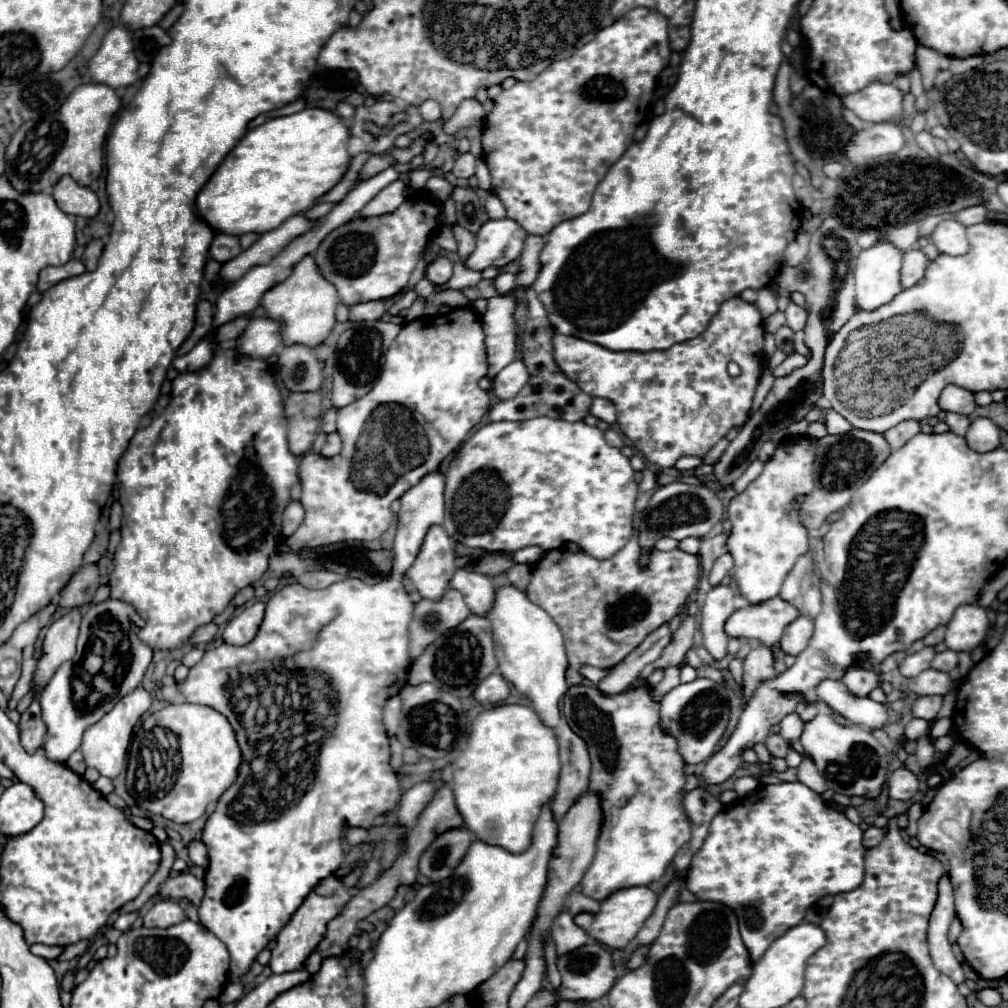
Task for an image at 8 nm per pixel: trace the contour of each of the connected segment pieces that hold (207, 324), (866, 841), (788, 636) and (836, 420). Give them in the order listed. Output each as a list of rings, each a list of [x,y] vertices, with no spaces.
[[[201,300],[197,304],[197,320],[195,328],[189,334],[189,338],[183,342],[183,346],[177,350],[177,354],[187,354],[195,344],[199,344],[213,328],[213,306],[207,300]]]
[[[869,826],[869,828],[865,830],[865,834],[863,834],[863,846],[865,846],[865,848],[873,848],[873,846],[877,846],[877,844],[883,840],[883,836],[885,836],[885,830],[883,830],[883,828]]]
[[[799,616],[797,620],[793,620],[785,628],[785,632],[783,632],[781,640],[779,640],[779,648],[785,654],[797,656],[799,652],[803,652],[807,648],[811,636],[813,636],[813,620],[807,618],[807,616]]]
[[[835,410],[825,412],[825,426],[827,426],[829,434],[847,434],[849,430],[853,430],[853,426]]]

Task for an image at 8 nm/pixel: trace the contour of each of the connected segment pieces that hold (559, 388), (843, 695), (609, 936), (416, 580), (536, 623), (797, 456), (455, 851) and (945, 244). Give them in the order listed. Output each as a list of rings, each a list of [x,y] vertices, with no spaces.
[[[533,286],[525,288],[527,294],[527,326],[521,336],[521,360],[529,370],[529,382],[525,384],[525,390],[517,394],[517,398],[511,398],[509,402],[497,402],[489,410],[489,420],[491,422],[503,422],[503,420],[531,420],[539,416],[549,416],[549,418],[561,418],[567,422],[579,422],[589,414],[591,400],[575,382],[569,382],[565,374],[557,368],[553,360],[553,346],[551,346],[551,336],[553,336],[553,326],[547,320],[543,304],[537,300]]]
[[[825,680],[815,690],[817,698],[825,702],[835,714],[843,716],[849,722],[867,726],[871,730],[883,728],[889,720],[887,706],[871,698],[859,698],[847,690],[841,680]]]
[[[647,886],[637,888],[623,888],[613,892],[601,902],[601,908],[597,912],[579,912],[573,916],[573,922],[583,928],[593,940],[599,944],[605,944],[609,948],[625,948],[641,930],[643,922],[649,918],[657,902],[657,894],[651,892]]]
[[[435,524],[429,528],[413,566],[407,570],[407,578],[423,598],[441,598],[441,594],[449,590],[447,582],[455,570],[453,542],[443,526]]]
[[[511,584],[499,586],[495,590],[495,602],[487,612],[487,620],[493,628],[495,656],[501,674],[533,702],[535,712],[541,716],[541,720],[547,726],[555,728],[561,720],[559,700],[569,686],[565,682],[567,656],[559,626],[549,618],[549,614],[545,614],[545,610],[529,602],[527,596]]]
[[[799,436],[787,440],[777,446],[773,458],[765,462],[765,468],[757,480],[753,480],[741,494],[729,502],[727,516],[731,520],[731,534],[727,538],[727,552],[733,556],[733,576],[739,584],[741,594],[749,600],[749,604],[757,604],[769,598],[775,598],[781,590],[781,584],[787,572],[793,568],[799,556],[809,552],[809,534],[807,528],[801,524],[799,512],[795,508],[797,496],[809,494],[813,490],[813,460],[815,460],[815,442],[807,436]]]
[[[453,828],[439,834],[421,854],[419,872],[433,882],[449,878],[453,874],[453,868],[457,868],[461,858],[467,854],[471,842],[473,838],[465,828]]]
[[[943,220],[931,234],[931,240],[939,252],[949,256],[963,256],[969,252],[965,226],[957,220]]]

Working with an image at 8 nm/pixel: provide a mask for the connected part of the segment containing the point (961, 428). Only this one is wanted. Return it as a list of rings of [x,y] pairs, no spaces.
[[[949,412],[945,422],[947,422],[949,430],[959,434],[959,436],[965,436],[967,430],[969,430],[969,424],[971,424],[971,420],[967,416],[961,416],[961,414],[955,414],[955,412]]]

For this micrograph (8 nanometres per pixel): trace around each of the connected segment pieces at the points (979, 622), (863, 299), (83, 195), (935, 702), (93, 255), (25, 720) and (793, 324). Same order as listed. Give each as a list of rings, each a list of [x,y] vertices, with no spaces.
[[[967,604],[959,606],[947,624],[945,632],[945,646],[949,650],[971,652],[987,634],[989,630],[989,618],[985,608],[979,604]]]
[[[879,238],[871,248],[861,250],[857,256],[857,264],[853,268],[855,274],[855,298],[859,310],[875,310],[877,306],[883,306],[885,302],[891,302],[903,286],[899,284],[899,270],[901,270],[903,250],[897,248],[891,240]]]
[[[63,176],[55,186],[53,186],[53,198],[65,214],[75,214],[75,216],[95,216],[99,212],[99,200],[95,192],[91,192],[85,186],[79,186],[71,176]]]
[[[919,696],[913,704],[913,716],[923,718],[927,722],[933,722],[939,708],[941,708],[941,698],[937,698],[937,696]]]
[[[91,240],[87,246],[85,246],[85,252],[83,252],[83,258],[81,262],[85,264],[85,268],[91,272],[95,266],[97,266],[97,260],[103,252],[103,240]]]
[[[33,700],[31,706],[21,714],[19,728],[21,728],[21,744],[25,746],[25,750],[33,752],[33,750],[43,746],[45,734],[47,734],[47,726],[45,726],[45,722],[41,718],[39,700]]]
[[[793,300],[789,302],[787,310],[785,310],[785,316],[787,316],[787,326],[797,332],[797,330],[803,330],[805,328],[805,322],[807,322],[807,310],[797,306]]]

